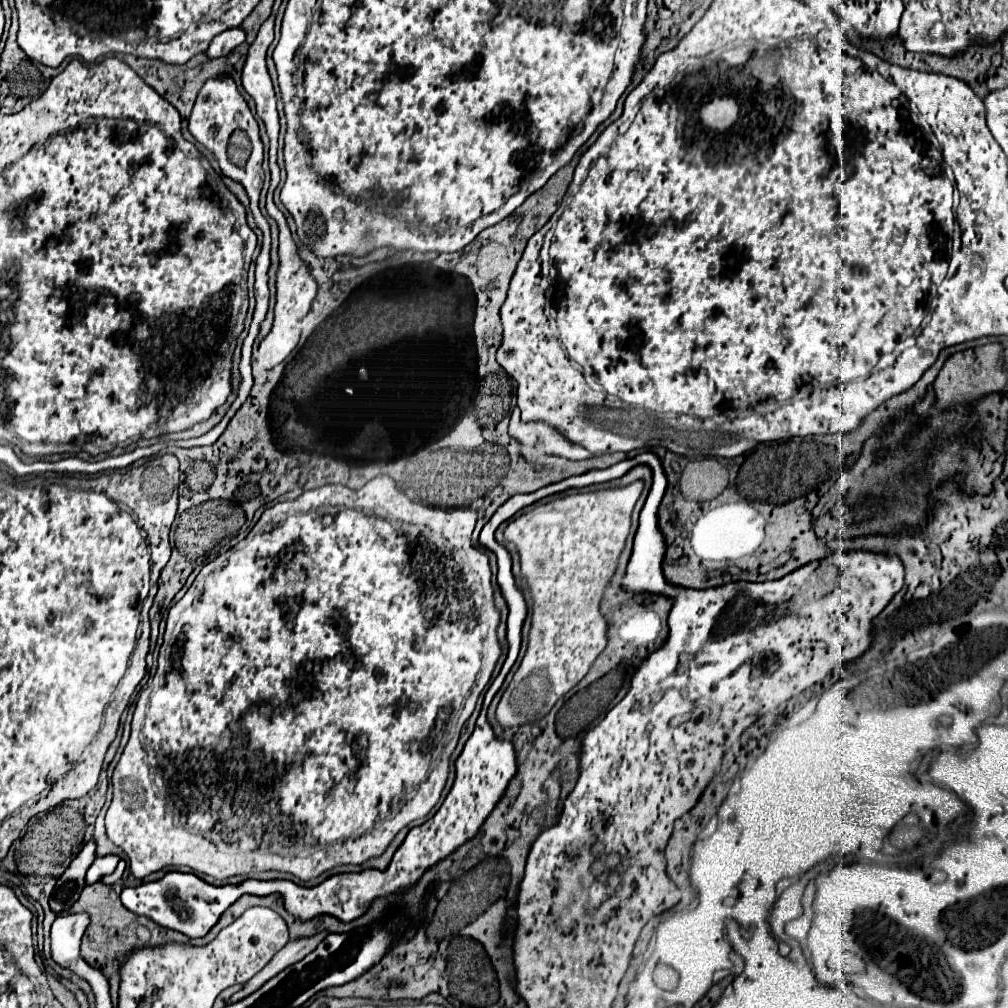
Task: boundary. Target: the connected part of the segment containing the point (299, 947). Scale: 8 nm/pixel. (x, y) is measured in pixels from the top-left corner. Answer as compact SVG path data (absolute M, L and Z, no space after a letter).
M320 932L320 934L312 936L312 938L302 938L302 940L288 942L280 952L274 954L274 958L272 958L250 982L244 984L244 988L242 988L240 992L236 992L236 994L228 1000L228 1004L238 1002L238 1000L244 1000L244 998L250 996L252 992L256 992L260 986L264 986L270 978L274 978L278 972L282 972L284 968L296 964L296 962L302 960L304 956L308 956L308 954L322 942L322 938L326 938L324 932Z

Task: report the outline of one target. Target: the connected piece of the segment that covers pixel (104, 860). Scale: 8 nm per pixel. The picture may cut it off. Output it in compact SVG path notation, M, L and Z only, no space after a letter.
M108 854L108 856L98 856L94 860L94 864L88 868L88 874L86 874L86 884L94 884L98 882L102 876L106 874L112 874L116 870L120 862L120 856L118 854Z

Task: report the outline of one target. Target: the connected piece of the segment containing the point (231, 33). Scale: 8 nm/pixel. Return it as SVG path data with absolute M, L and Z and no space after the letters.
M232 28L232 30L226 30L222 32L220 36L216 36L210 44L210 48L206 50L208 58L220 58L220 56L226 56L230 54L236 46L240 46L244 42L246 34L242 28Z

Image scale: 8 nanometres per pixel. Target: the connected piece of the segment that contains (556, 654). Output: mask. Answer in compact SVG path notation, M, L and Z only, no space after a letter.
M640 480L626 488L578 492L542 504L508 524L504 536L518 548L534 608L526 656L496 710L502 726L544 718L556 700L586 676L592 662L606 648L608 624L602 614L594 622L594 608L600 606L602 592L630 534L630 514L640 492Z

